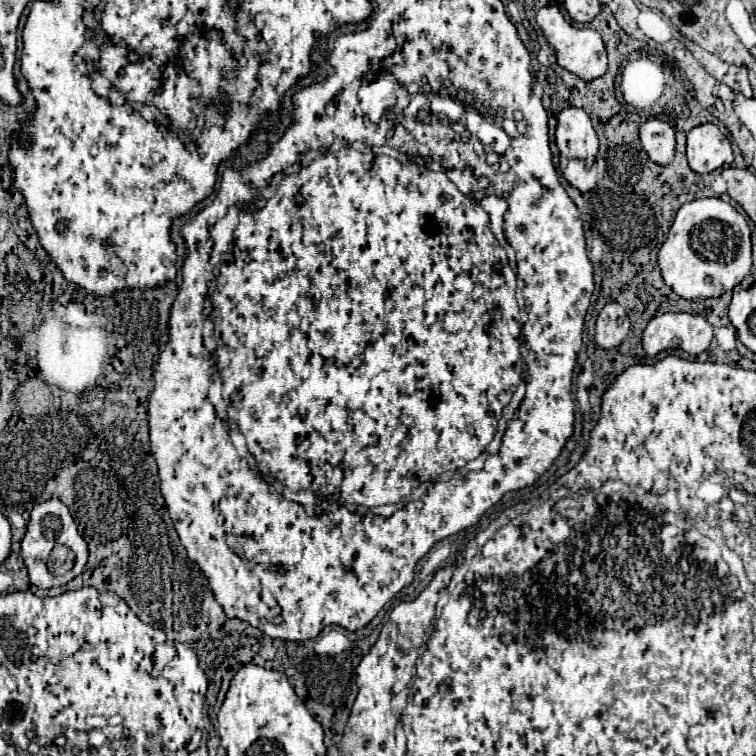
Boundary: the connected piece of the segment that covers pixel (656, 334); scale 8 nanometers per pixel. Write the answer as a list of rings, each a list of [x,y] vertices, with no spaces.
[[[658,314],[654,316],[642,334],[642,346],[648,358],[656,354],[680,348],[686,354],[697,357],[712,342],[712,326],[694,314]]]

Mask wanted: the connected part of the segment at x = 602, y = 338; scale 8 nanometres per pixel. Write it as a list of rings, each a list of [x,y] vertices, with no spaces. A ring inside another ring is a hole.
[[[610,302],[604,306],[596,320],[596,344],[604,350],[612,350],[624,342],[630,332],[630,320],[626,308],[618,302]]]

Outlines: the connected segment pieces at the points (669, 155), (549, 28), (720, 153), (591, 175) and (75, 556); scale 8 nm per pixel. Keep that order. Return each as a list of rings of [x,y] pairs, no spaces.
[[[648,118],[640,126],[640,144],[648,158],[660,166],[670,164],[674,158],[674,130],[658,118]]]
[[[544,6],[538,12],[536,22],[542,28],[544,38],[548,40],[548,44],[554,48],[558,64],[562,68],[576,74],[584,82],[596,80],[596,78],[606,74],[606,62],[608,62],[606,60],[606,48],[604,48],[604,42],[602,42],[600,34],[594,28],[576,28],[576,26],[572,26],[570,22],[564,20],[564,16],[560,14],[560,10],[556,6]]]
[[[702,124],[688,132],[688,164],[694,172],[712,172],[732,164],[732,144],[716,124]]]
[[[566,108],[558,114],[558,126],[556,126],[556,146],[560,150],[560,168],[562,176],[570,182],[570,186],[578,188],[580,192],[590,192],[596,188],[596,168],[594,158],[598,154],[598,136],[592,128],[590,116],[580,108]]]
[[[58,498],[40,502],[32,508],[26,536],[22,538],[22,558],[28,568],[30,582],[38,588],[62,586],[84,570],[88,560],[88,546],[78,534],[68,508]]]

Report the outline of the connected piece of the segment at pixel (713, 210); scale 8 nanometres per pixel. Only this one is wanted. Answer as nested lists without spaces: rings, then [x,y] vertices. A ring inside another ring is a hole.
[[[702,198],[684,204],[674,224],[668,232],[666,242],[658,250],[658,266],[662,270],[664,282],[680,296],[680,298],[718,298],[724,292],[730,292],[734,286],[738,286],[748,274],[752,266],[752,250],[750,250],[750,228],[746,224],[746,218],[728,202],[720,198]]]

